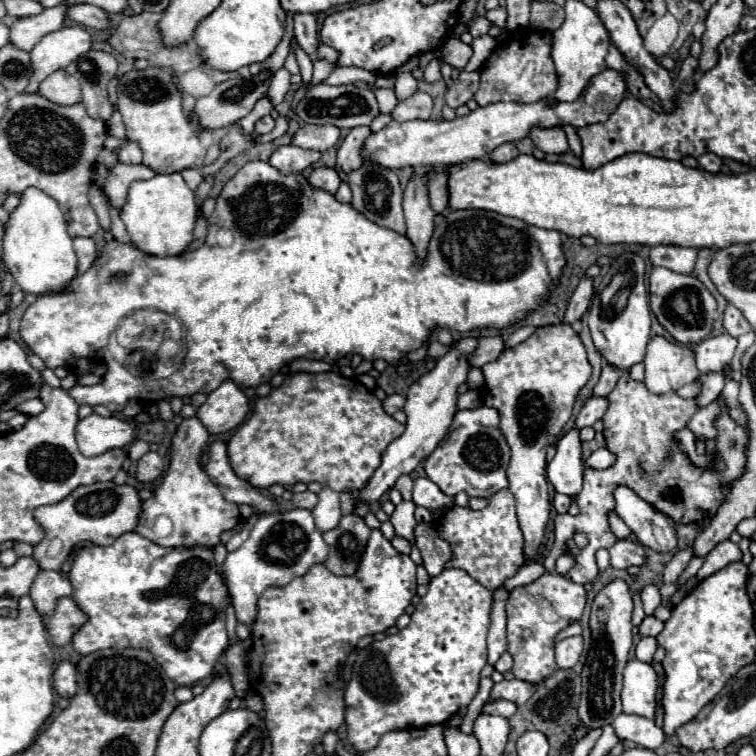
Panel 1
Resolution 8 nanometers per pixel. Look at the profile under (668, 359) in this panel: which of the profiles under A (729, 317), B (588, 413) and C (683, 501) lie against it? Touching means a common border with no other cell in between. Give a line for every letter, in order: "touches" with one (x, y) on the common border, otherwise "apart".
A: apart
B: apart
C: touches (654, 392)

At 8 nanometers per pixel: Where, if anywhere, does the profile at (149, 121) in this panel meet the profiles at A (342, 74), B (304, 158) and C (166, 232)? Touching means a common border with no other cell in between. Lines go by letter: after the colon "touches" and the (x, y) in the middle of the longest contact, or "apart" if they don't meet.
A: apart
B: apart
C: touches (168, 172)

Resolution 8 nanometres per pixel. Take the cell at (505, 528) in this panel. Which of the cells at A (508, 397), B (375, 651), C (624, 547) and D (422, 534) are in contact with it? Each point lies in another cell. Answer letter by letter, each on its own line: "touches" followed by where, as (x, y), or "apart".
A: touches (518, 522)
B: touches (470, 577)
C: apart
D: touches (445, 542)

